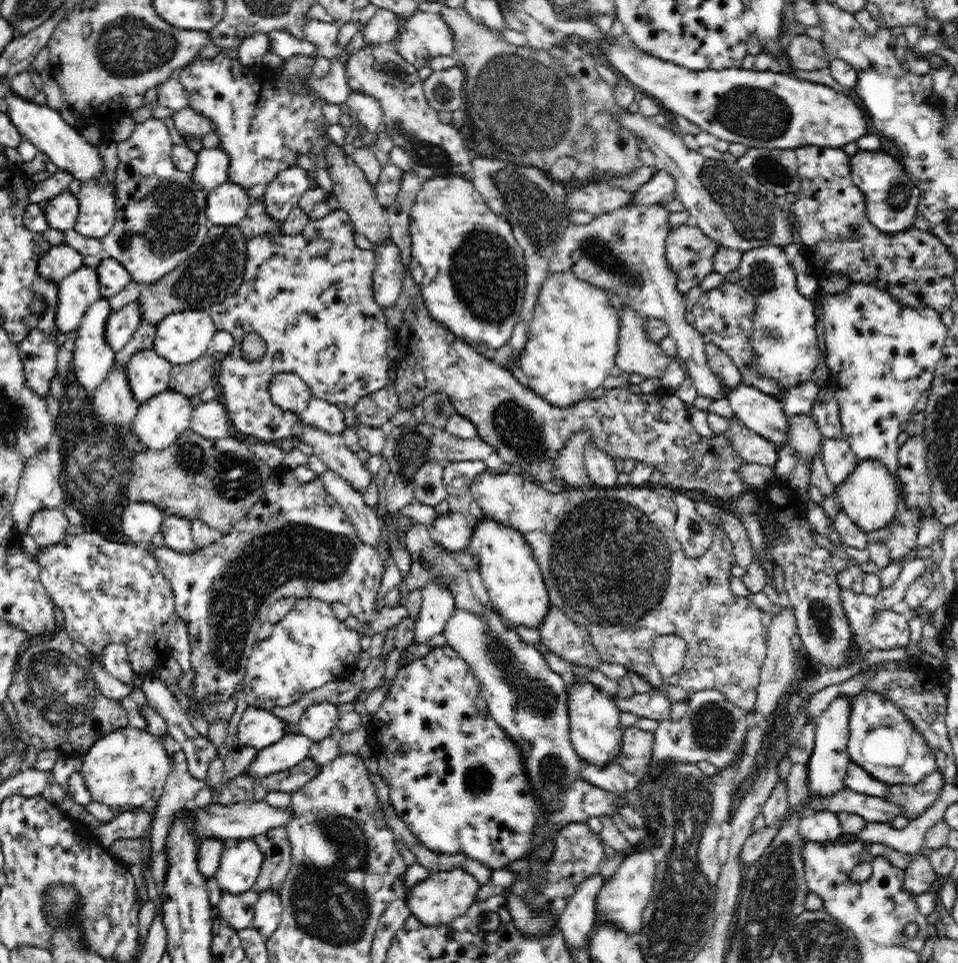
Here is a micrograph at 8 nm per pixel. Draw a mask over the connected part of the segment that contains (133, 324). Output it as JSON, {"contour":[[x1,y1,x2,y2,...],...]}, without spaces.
{"contour":[[132,302,117,312,108,314,104,322,104,343,112,353,119,352,132,338,142,322,142,311,138,303]]}

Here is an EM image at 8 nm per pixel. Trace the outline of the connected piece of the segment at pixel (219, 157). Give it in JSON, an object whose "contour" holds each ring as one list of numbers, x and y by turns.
{"contour":[[203,148,197,150,196,156,196,164,190,173,198,190,209,192,227,181,229,158,223,150]]}

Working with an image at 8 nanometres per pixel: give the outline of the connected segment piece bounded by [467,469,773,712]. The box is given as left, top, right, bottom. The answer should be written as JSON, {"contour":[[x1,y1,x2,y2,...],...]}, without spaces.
{"contour":[[490,469,469,478,467,489,467,497,477,501,484,516,522,533,542,570,550,604,588,629,602,662,622,664,652,683,653,688,663,688,666,681,653,663,651,650,658,636,675,634,683,638,687,646,679,685,688,695,716,689,746,712,754,706,773,616,754,605,750,598,730,591,729,568,735,560,730,539,721,527,714,526,714,540,704,556,688,558,681,550,673,531,677,515,673,489,664,484,614,489,591,486,552,494,525,475,494,473]]}

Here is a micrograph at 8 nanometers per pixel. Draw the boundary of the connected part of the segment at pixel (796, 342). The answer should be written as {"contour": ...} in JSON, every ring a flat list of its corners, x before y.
{"contour":[[768,243,762,246,749,248,741,252,740,262,738,263,738,274,740,275,739,285,750,292,750,295,757,302,757,312,754,320,753,329,753,348,755,349,756,363,766,377,774,377,776,381,782,383,782,387,801,384,801,382,811,380,812,372,816,364,820,362,820,352,814,326,816,307,812,298,803,298,796,288,796,270,788,262,784,255,782,245]]}

